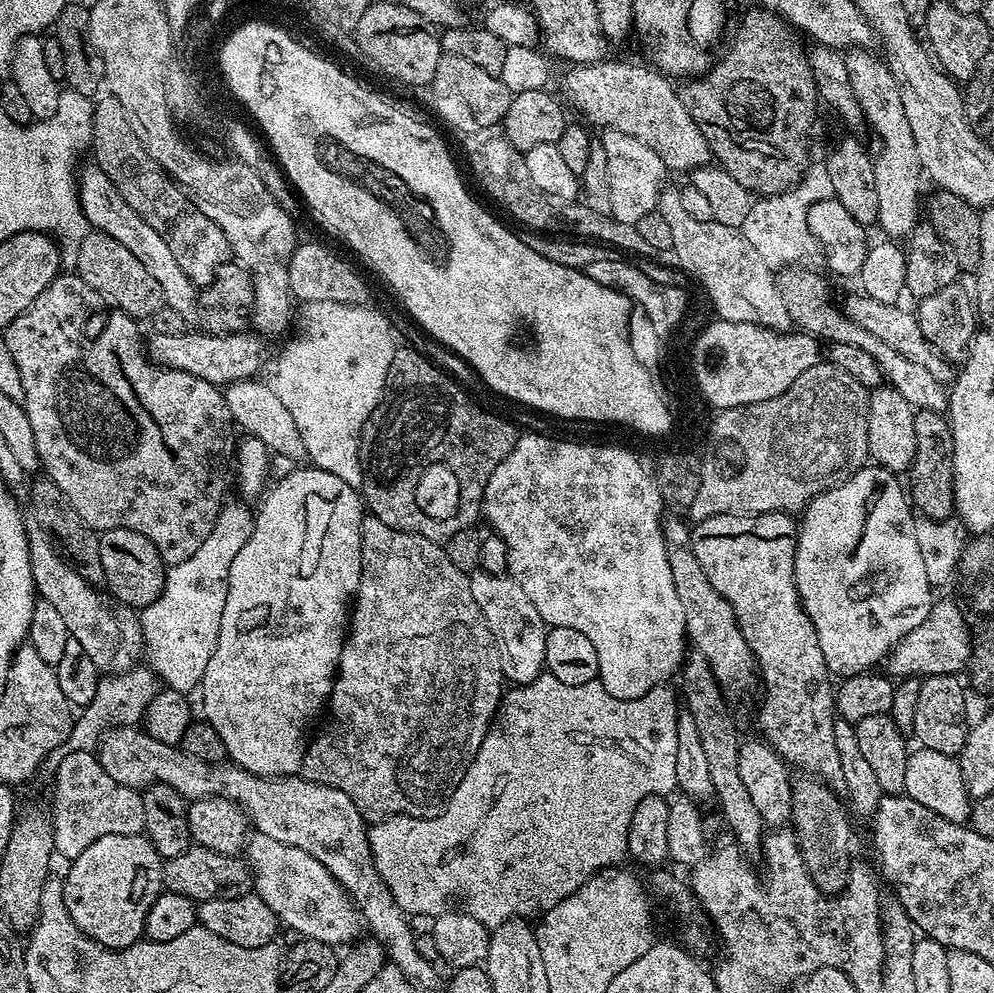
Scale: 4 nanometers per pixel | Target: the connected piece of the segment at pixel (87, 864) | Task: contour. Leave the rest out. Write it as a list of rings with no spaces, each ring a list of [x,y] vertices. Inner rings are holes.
[[[106,834],[91,846],[86,846],[78,858],[67,865],[68,873],[63,873],[64,905],[70,910],[70,918],[82,934],[107,948],[117,950],[128,948],[144,936],[146,914],[154,906],[164,888],[164,860],[154,850],[147,836],[127,836],[126,834]]]

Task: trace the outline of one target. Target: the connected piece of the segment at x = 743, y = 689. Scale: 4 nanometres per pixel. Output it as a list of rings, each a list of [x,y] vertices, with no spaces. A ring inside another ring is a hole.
[[[680,518],[668,519],[663,521],[664,541],[668,547],[670,574],[674,577],[674,590],[678,590],[678,598],[682,598],[682,610],[686,613],[688,639],[691,647],[700,652],[706,658],[706,662],[710,662],[710,670],[720,684],[720,691],[729,701],[735,702],[735,700],[742,699],[755,684],[757,687],[756,656],[750,650],[750,646],[738,626],[734,610],[714,590],[714,586],[710,586],[710,580],[706,578],[706,574],[702,574],[702,566],[698,566],[698,558],[694,558],[689,525]]]

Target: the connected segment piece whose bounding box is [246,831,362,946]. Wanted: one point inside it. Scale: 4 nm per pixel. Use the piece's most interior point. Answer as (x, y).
(304, 896)

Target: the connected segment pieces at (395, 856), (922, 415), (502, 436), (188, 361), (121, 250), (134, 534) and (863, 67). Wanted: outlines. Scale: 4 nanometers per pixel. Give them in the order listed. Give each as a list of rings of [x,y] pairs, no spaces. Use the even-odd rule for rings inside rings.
[[[547,674],[540,675],[533,684],[512,686],[504,693],[498,713],[498,723],[489,731],[482,742],[478,754],[468,763],[461,780],[443,812],[439,812],[429,820],[419,820],[409,816],[390,816],[386,820],[373,823],[368,828],[368,842],[372,851],[372,861],[376,864],[382,882],[394,896],[394,902],[409,917],[428,915],[437,917],[441,912],[449,911],[452,899],[457,896],[464,900],[463,911],[469,912],[478,922],[482,922],[490,930],[502,926],[502,922],[543,914],[550,911],[562,898],[570,898],[574,890],[578,890],[592,876],[621,863],[620,859],[628,856],[628,827],[634,814],[634,806],[647,796],[667,797],[668,792],[675,793],[676,759],[678,758],[678,696],[671,692],[671,687],[661,686],[650,690],[637,700],[619,700],[614,698],[599,679],[586,682],[582,686],[566,686],[566,682],[558,682],[558,678]]]
[[[930,409],[917,411],[914,418],[914,462],[906,476],[906,491],[910,503],[921,517],[945,521],[953,515],[956,507],[954,498],[954,438],[952,426],[944,412]]]
[[[397,347],[388,367],[386,391],[380,405],[364,423],[360,435],[360,465],[364,475],[362,500],[367,511],[394,530],[422,534],[437,542],[448,540],[458,530],[473,527],[482,516],[484,487],[498,462],[514,450],[518,431],[508,420],[479,408],[446,373],[435,368],[412,348]]]
[[[188,330],[181,336],[152,332],[149,337],[146,340],[146,351],[161,368],[182,370],[186,374],[194,374],[194,378],[202,378],[217,386],[251,380],[264,364],[265,341],[248,330],[232,332],[228,336],[213,336],[203,330]]]
[[[99,230],[89,231],[83,239],[82,247],[78,250],[78,262],[75,271],[101,298],[101,301],[115,311],[125,313],[132,319],[143,322],[150,320],[152,316],[162,309],[165,295],[162,286],[146,271],[146,266],[122,246],[122,242],[110,238],[105,232]]]
[[[115,528],[99,533],[99,538],[98,554],[102,554],[103,583],[108,584],[111,599],[133,610],[142,610],[154,603],[164,589],[166,565],[162,554],[158,554],[155,546],[138,534],[138,530]]]
[[[851,49],[845,55],[845,60],[851,89],[862,106],[865,123],[870,130],[874,130],[882,144],[873,159],[879,206],[877,225],[887,233],[887,237],[898,240],[911,235],[919,221],[917,200],[922,169],[897,79],[883,59],[878,56],[877,59],[870,53],[867,49]]]

